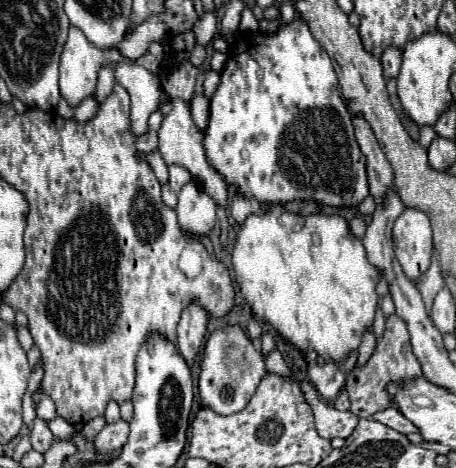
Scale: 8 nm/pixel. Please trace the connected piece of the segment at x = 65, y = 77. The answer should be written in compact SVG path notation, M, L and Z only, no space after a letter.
M70 27L68 41L60 55L60 95L70 107L90 97L96 87L96 75L108 61L124 59L118 51L102 51L94 47L80 29Z

